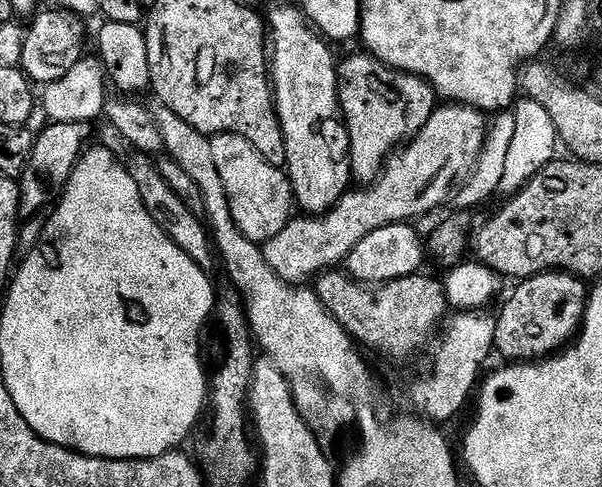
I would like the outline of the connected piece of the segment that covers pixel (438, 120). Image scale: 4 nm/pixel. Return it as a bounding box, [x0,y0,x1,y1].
[262,104,488,287]

